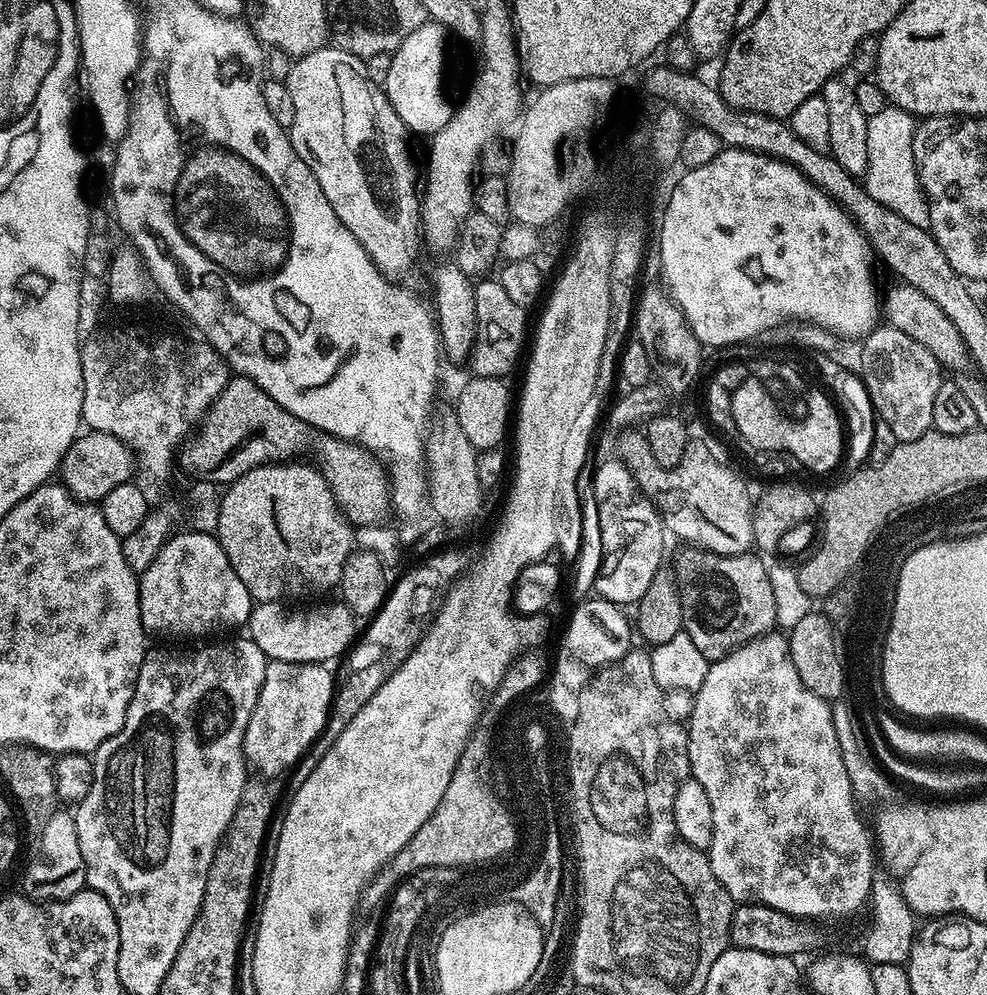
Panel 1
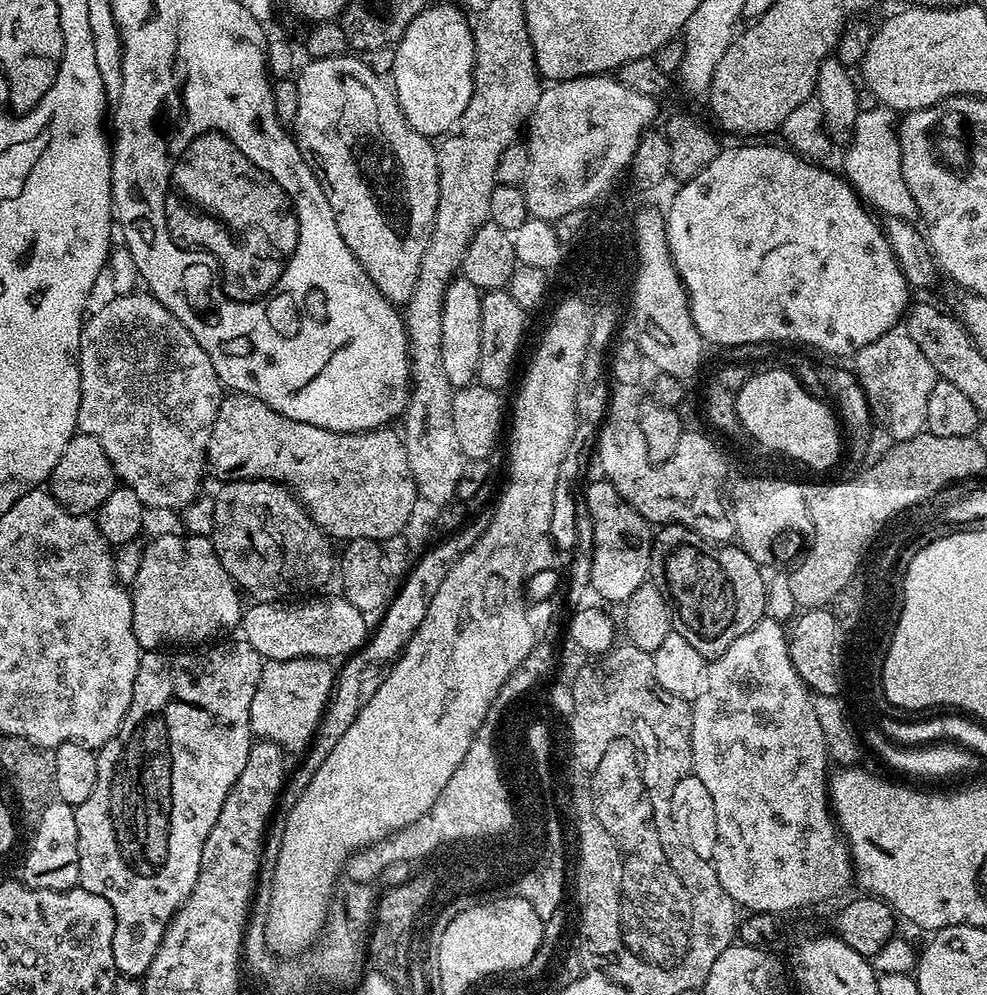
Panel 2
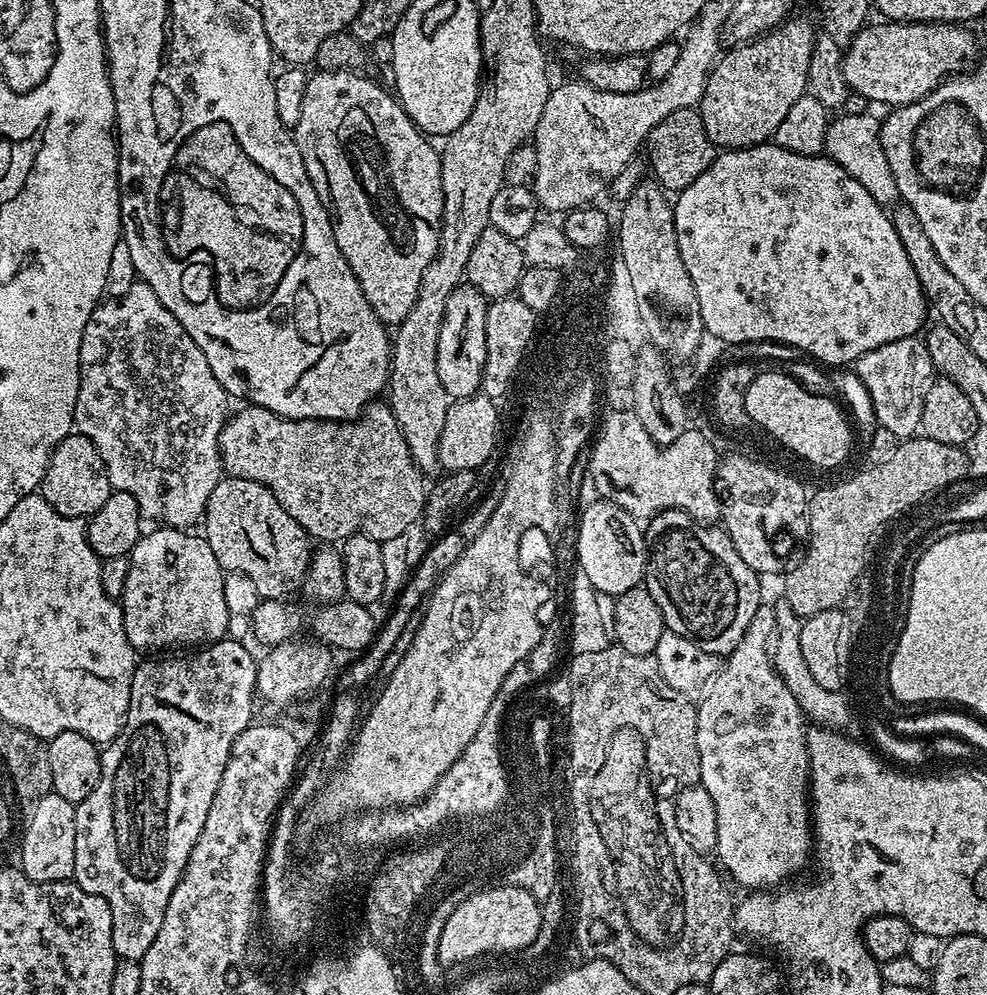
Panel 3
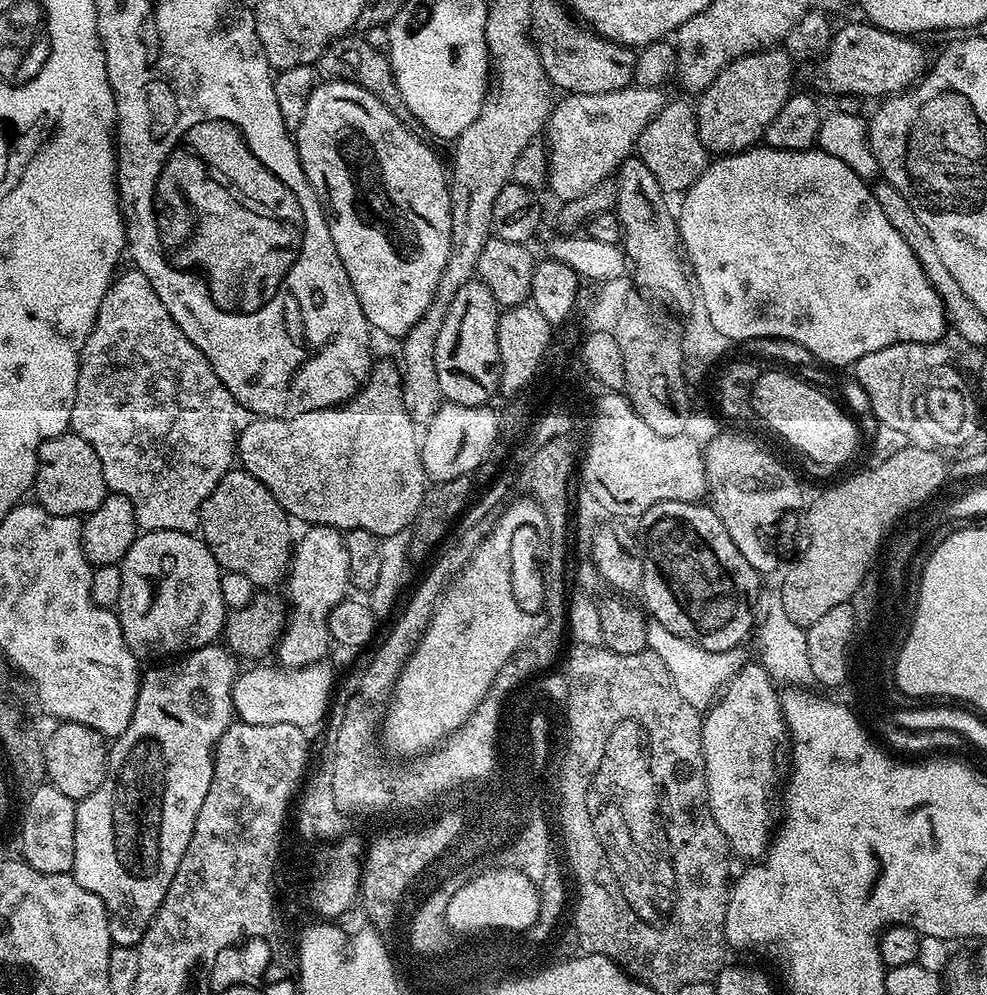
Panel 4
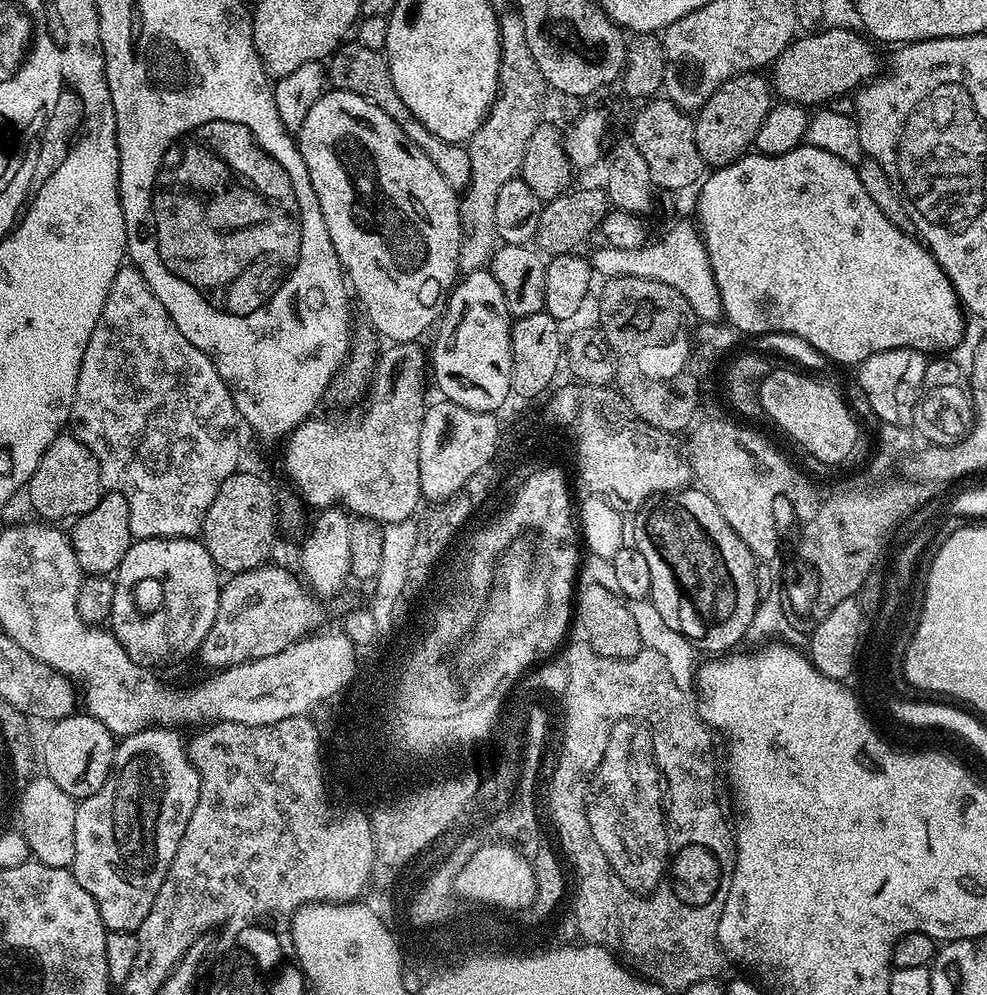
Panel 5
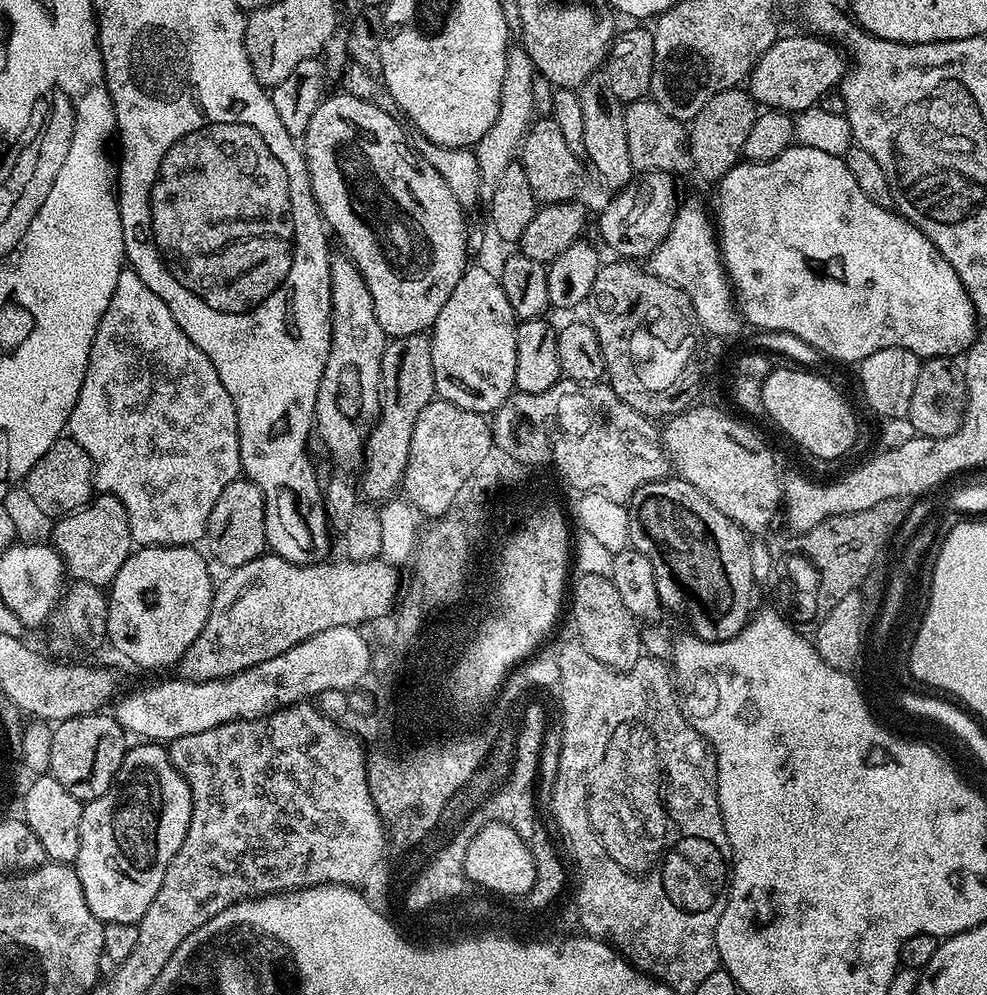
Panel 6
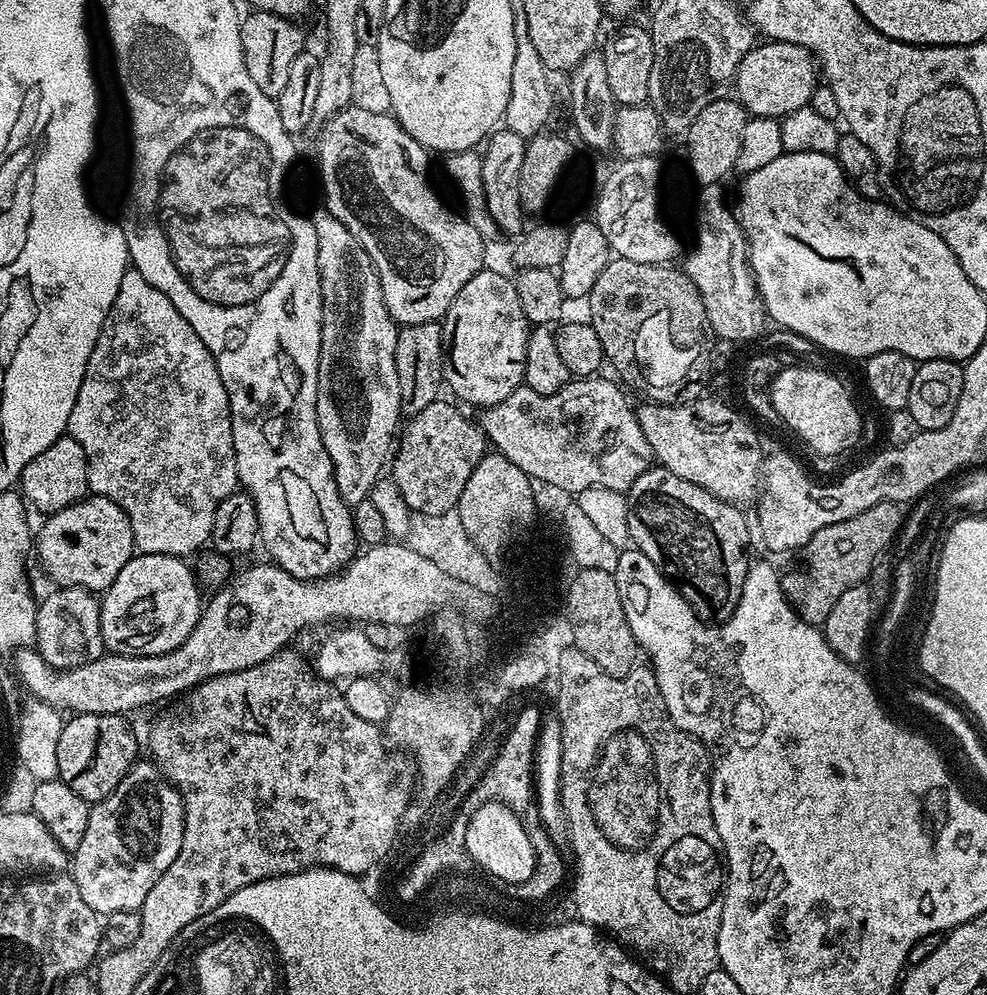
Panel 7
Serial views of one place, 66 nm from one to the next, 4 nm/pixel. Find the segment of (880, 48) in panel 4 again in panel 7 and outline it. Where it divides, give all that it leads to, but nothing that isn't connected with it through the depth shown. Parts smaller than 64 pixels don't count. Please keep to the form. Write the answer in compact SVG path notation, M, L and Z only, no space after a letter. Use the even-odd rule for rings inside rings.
M785 40L760 42L749 50L746 58L742 58L734 77L735 84L735 99L739 100L745 112L754 116L783 118L794 110L811 105L818 85L818 61L802 46Z

